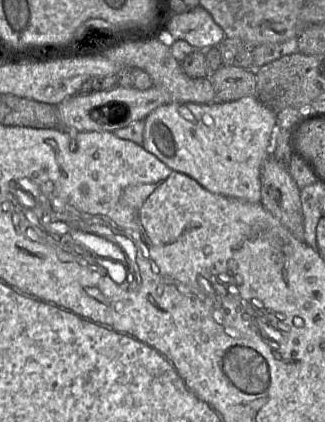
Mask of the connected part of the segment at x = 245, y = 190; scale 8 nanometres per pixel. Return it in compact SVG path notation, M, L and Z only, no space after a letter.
M256 96L211 104L167 103L144 120L141 146L167 167L187 176L207 191L261 202L261 168L272 155L277 132L276 112Z

